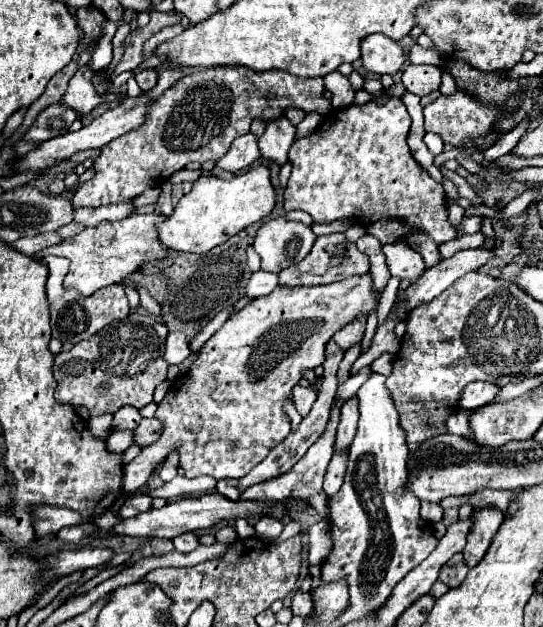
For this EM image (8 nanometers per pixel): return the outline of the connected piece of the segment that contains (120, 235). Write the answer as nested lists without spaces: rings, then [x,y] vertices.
[[[134,213],[120,221],[100,223],[98,227],[80,231],[76,237],[64,239],[62,243],[54,245],[52,249],[44,249],[44,251],[36,253],[34,259],[44,259],[50,253],[70,259],[70,271],[64,279],[64,287],[66,289],[74,287],[82,295],[92,295],[100,287],[120,283],[126,275],[140,269],[140,265],[144,261],[164,257],[166,247],[158,241],[158,235],[156,235],[156,223],[160,223],[160,221],[164,221],[164,215]]]

